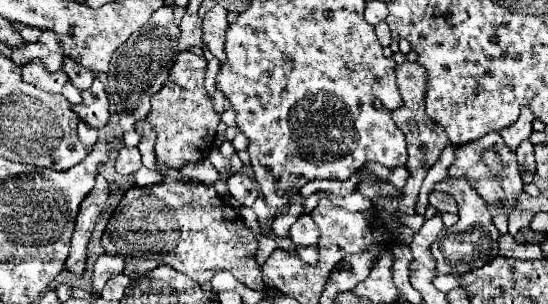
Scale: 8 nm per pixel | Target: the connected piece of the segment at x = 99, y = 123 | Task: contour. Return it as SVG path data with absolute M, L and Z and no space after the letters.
M94 80L92 88L88 92L82 92L82 102L72 106L72 112L78 116L78 120L86 122L92 128L102 128L108 124L110 118L110 102L108 94L100 80Z

